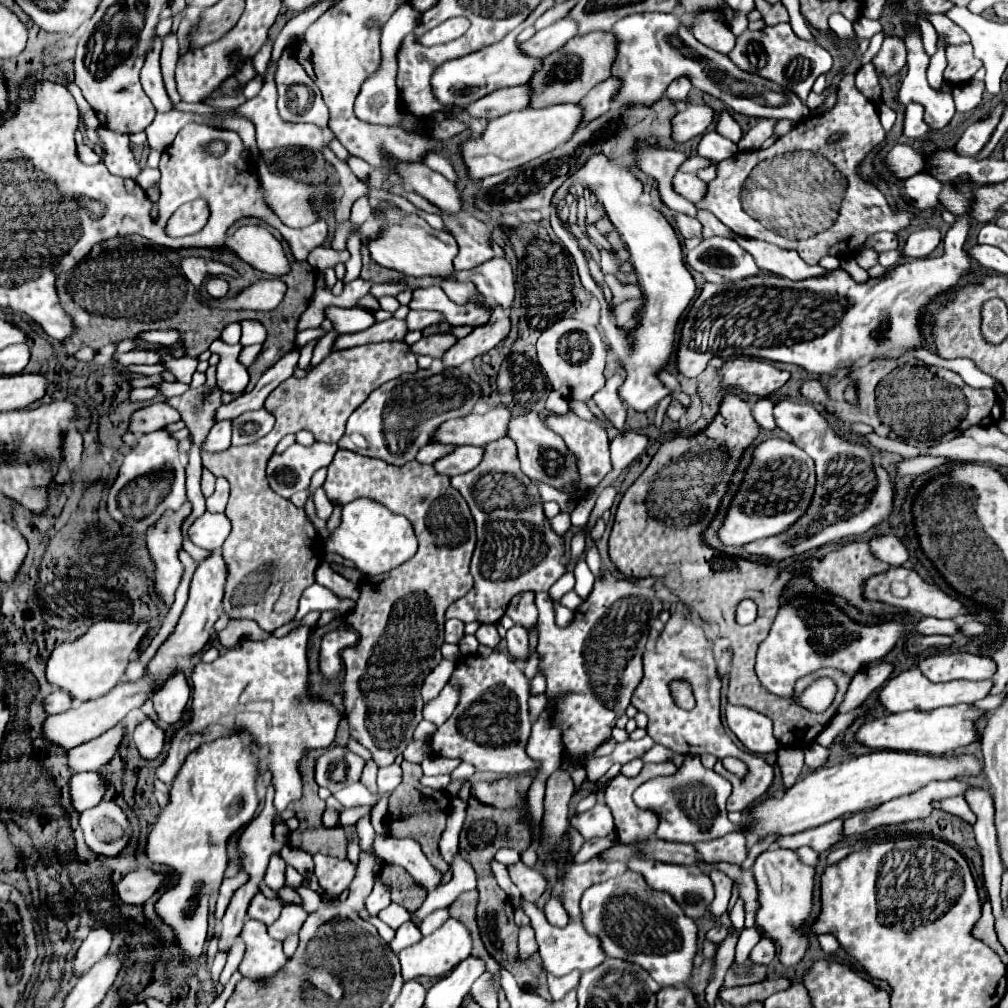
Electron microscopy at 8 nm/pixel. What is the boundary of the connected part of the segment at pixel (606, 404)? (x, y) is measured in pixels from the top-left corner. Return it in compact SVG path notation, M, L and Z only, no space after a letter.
M619 374L611 376L611 378L605 382L605 386L603 386L599 392L595 392L595 396L593 396L595 404L603 410L603 414L605 414L617 428L621 428L621 430L623 430L623 426L625 426L625 414L627 414L625 404L623 404L623 400L621 400L621 396L619 396L619 388L621 388L623 380L625 380L625 378L619 376Z

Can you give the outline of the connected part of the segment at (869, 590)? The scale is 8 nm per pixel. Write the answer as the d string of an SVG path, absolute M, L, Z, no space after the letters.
M893 566L885 572L873 574L865 580L863 584L863 594L867 600L875 600L875 602L883 602L883 604L891 604L897 606L901 610L913 612L913 614L921 614L921 616L933 616L933 618L957 618L961 614L965 614L963 602L957 596L949 596L945 592L941 592L937 586L927 584L917 572L905 568L905 566Z

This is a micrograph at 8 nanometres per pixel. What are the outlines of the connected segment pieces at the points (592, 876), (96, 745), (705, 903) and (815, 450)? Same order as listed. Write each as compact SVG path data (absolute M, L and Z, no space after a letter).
M591 858L585 864L575 864L571 862L567 866L567 874L563 880L557 882L557 888L553 890L553 896L561 896L563 904L567 906L569 916L575 920L581 916L579 910L579 900L581 894L593 886L595 882L603 882L609 880L613 876L619 876L625 872L625 864L619 862L601 862L599 858Z
M123 720L123 724L117 724L115 728L107 730L99 738L93 738L89 742L83 742L83 744L67 750L67 766L75 772L97 770L97 768L107 766L113 760L125 730L131 730L131 728L133 726L129 726Z
M633 858L629 864L627 864L631 870L639 872L645 876L647 884L651 884L651 888L655 890L665 890L669 892L677 902L679 906L683 908L685 916L693 918L693 920L699 920L703 916L709 916L709 906L711 906L711 900L715 898L715 890L713 890L713 884L711 884L711 878L701 872L697 866L675 866L675 864L661 864L661 862L653 862L653 860L643 860L643 858Z
M783 399L774 406L773 415L777 426L791 436L793 444L803 448L813 458L817 472L815 494L807 512L789 530L743 544L743 554L781 562L789 556L799 556L815 550L827 542L859 536L881 520L887 520L893 506L893 486L887 472L873 466L871 452L863 444L851 444L841 438L809 403Z

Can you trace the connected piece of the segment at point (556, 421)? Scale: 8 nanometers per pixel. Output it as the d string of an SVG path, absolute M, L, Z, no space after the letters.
M567 412L563 416L559 414L549 414L545 418L545 426L553 432L557 432L563 442L567 444L567 448L571 450L571 454L575 456L575 462L577 462L577 472L579 472L579 478L571 482L571 486L567 488L561 488L561 492L567 492L575 502L583 500L593 488L597 488L603 478L613 470L613 464L611 464L611 458L609 458L609 438L607 438L607 432L605 428L599 424L599 422L591 422L591 420L583 420L579 418L577 414L573 412Z

